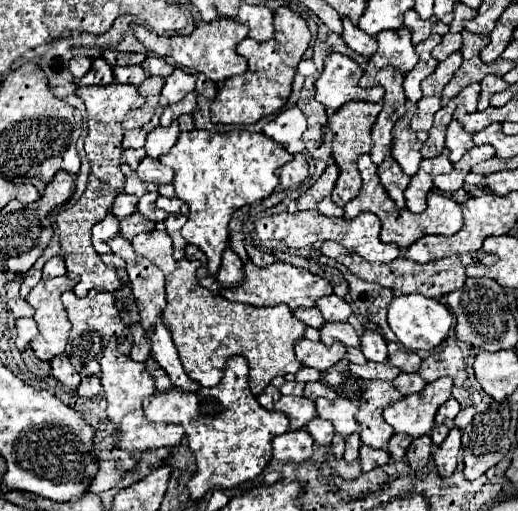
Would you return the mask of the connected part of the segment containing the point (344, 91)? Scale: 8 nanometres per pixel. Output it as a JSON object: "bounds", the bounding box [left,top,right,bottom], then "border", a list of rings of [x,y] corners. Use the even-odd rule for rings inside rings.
{"bounds":[315,52,385,116],"border":[[[333,52],[325,58],[325,68],[321,76],[315,80],[317,90],[315,98],[327,108],[329,116],[351,100],[369,100],[369,102],[383,100],[385,90],[381,86],[361,88],[359,86],[361,76],[363,76],[361,66],[345,54]]]}

